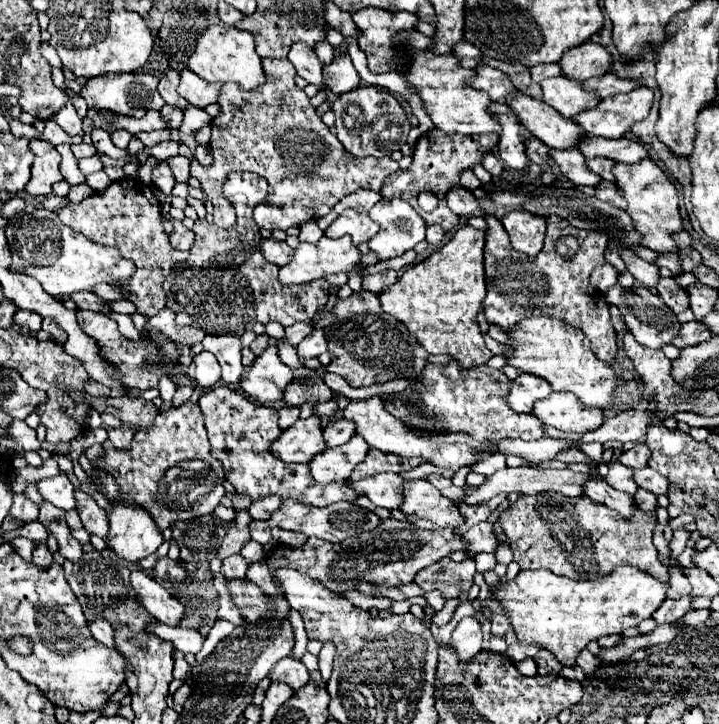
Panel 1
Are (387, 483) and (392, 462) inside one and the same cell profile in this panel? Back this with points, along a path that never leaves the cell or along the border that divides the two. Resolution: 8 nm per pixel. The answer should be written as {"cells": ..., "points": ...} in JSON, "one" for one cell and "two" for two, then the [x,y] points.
{"cells":"two","points":[[350,481],[359,481],[360,479],[371,477],[375,474],[385,472],[394,472],[401,474]]}

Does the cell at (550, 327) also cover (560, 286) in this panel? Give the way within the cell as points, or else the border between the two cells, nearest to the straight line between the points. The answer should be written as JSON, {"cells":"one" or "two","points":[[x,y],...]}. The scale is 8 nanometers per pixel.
{"cells":"two","points":[[507,331],[525,318],[544,315],[558,318],[564,323],[579,327],[591,343],[591,350],[596,354],[596,357],[600,361],[611,365]]}

